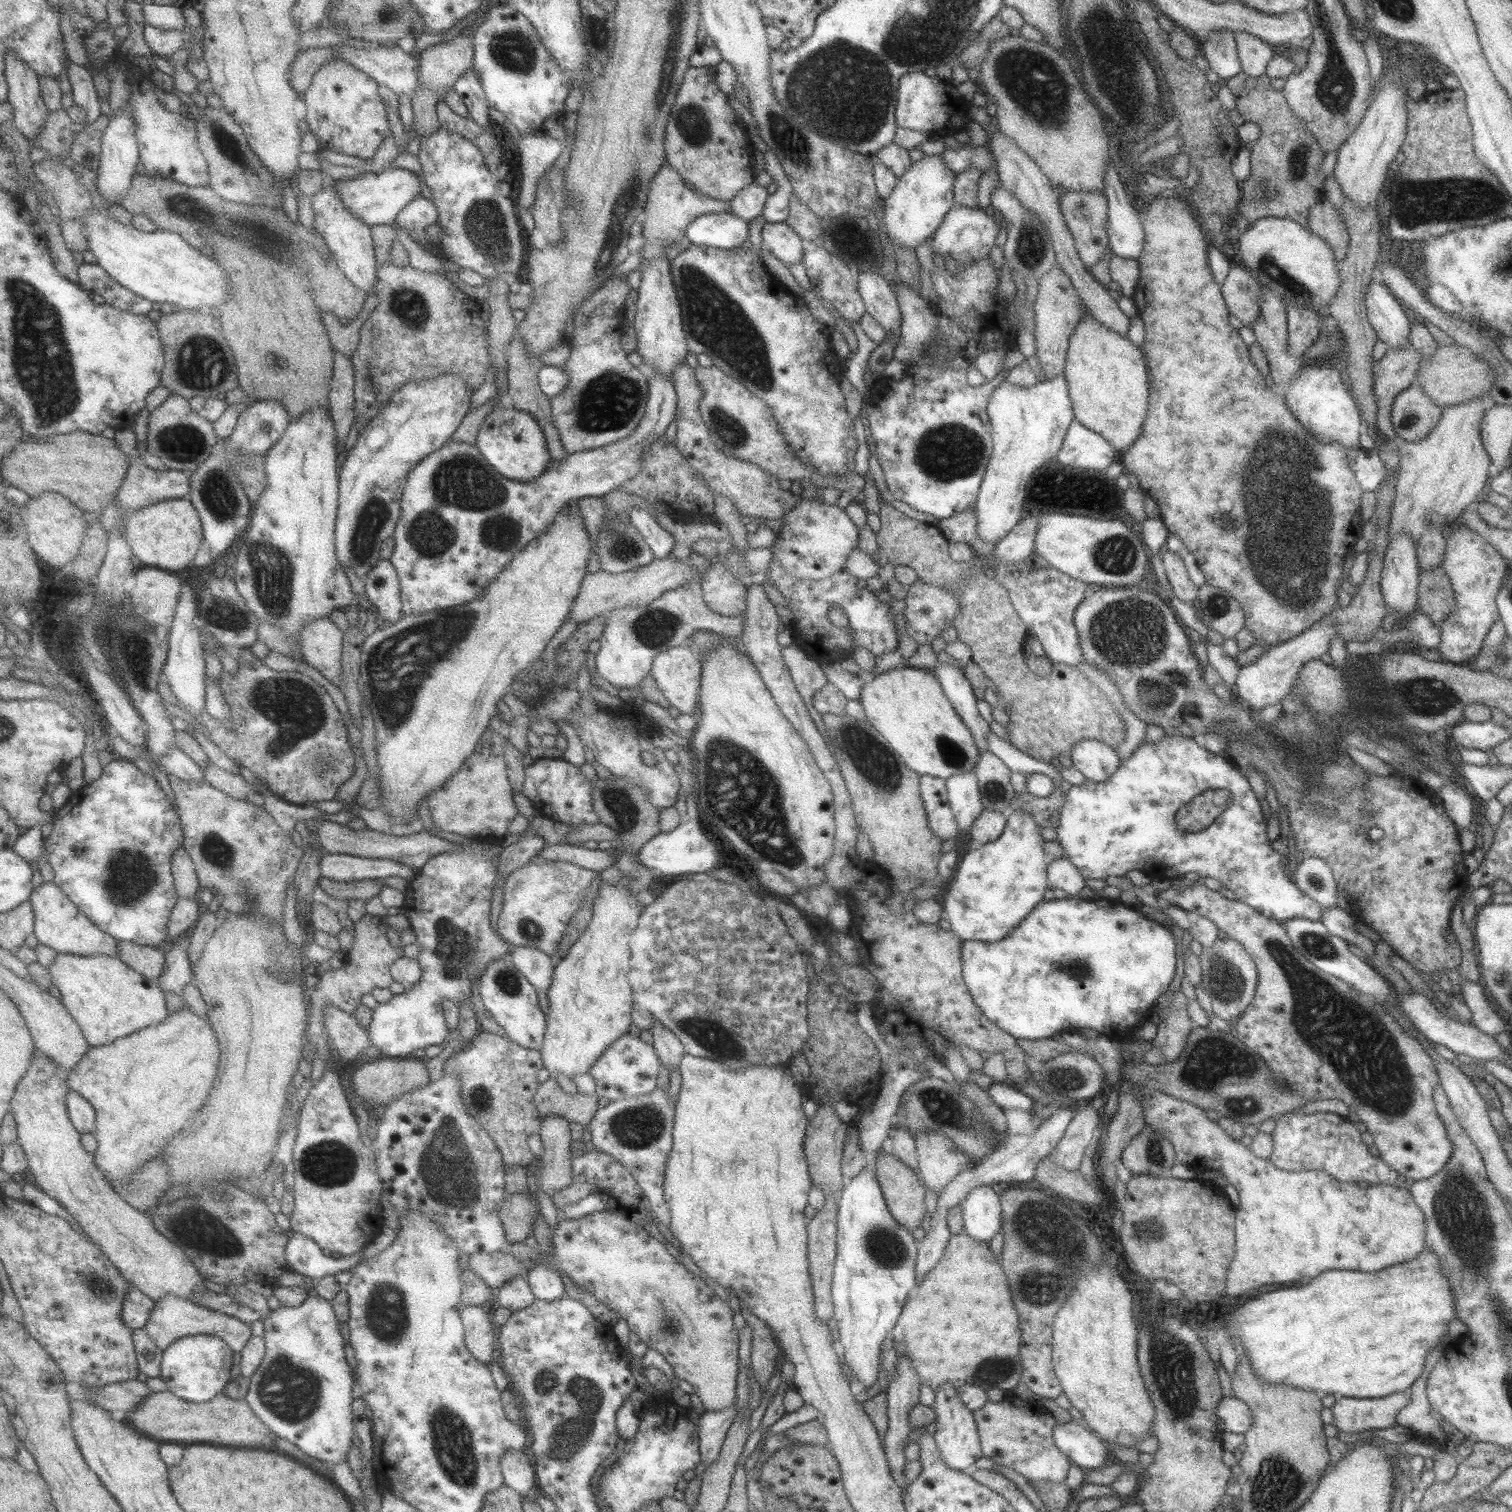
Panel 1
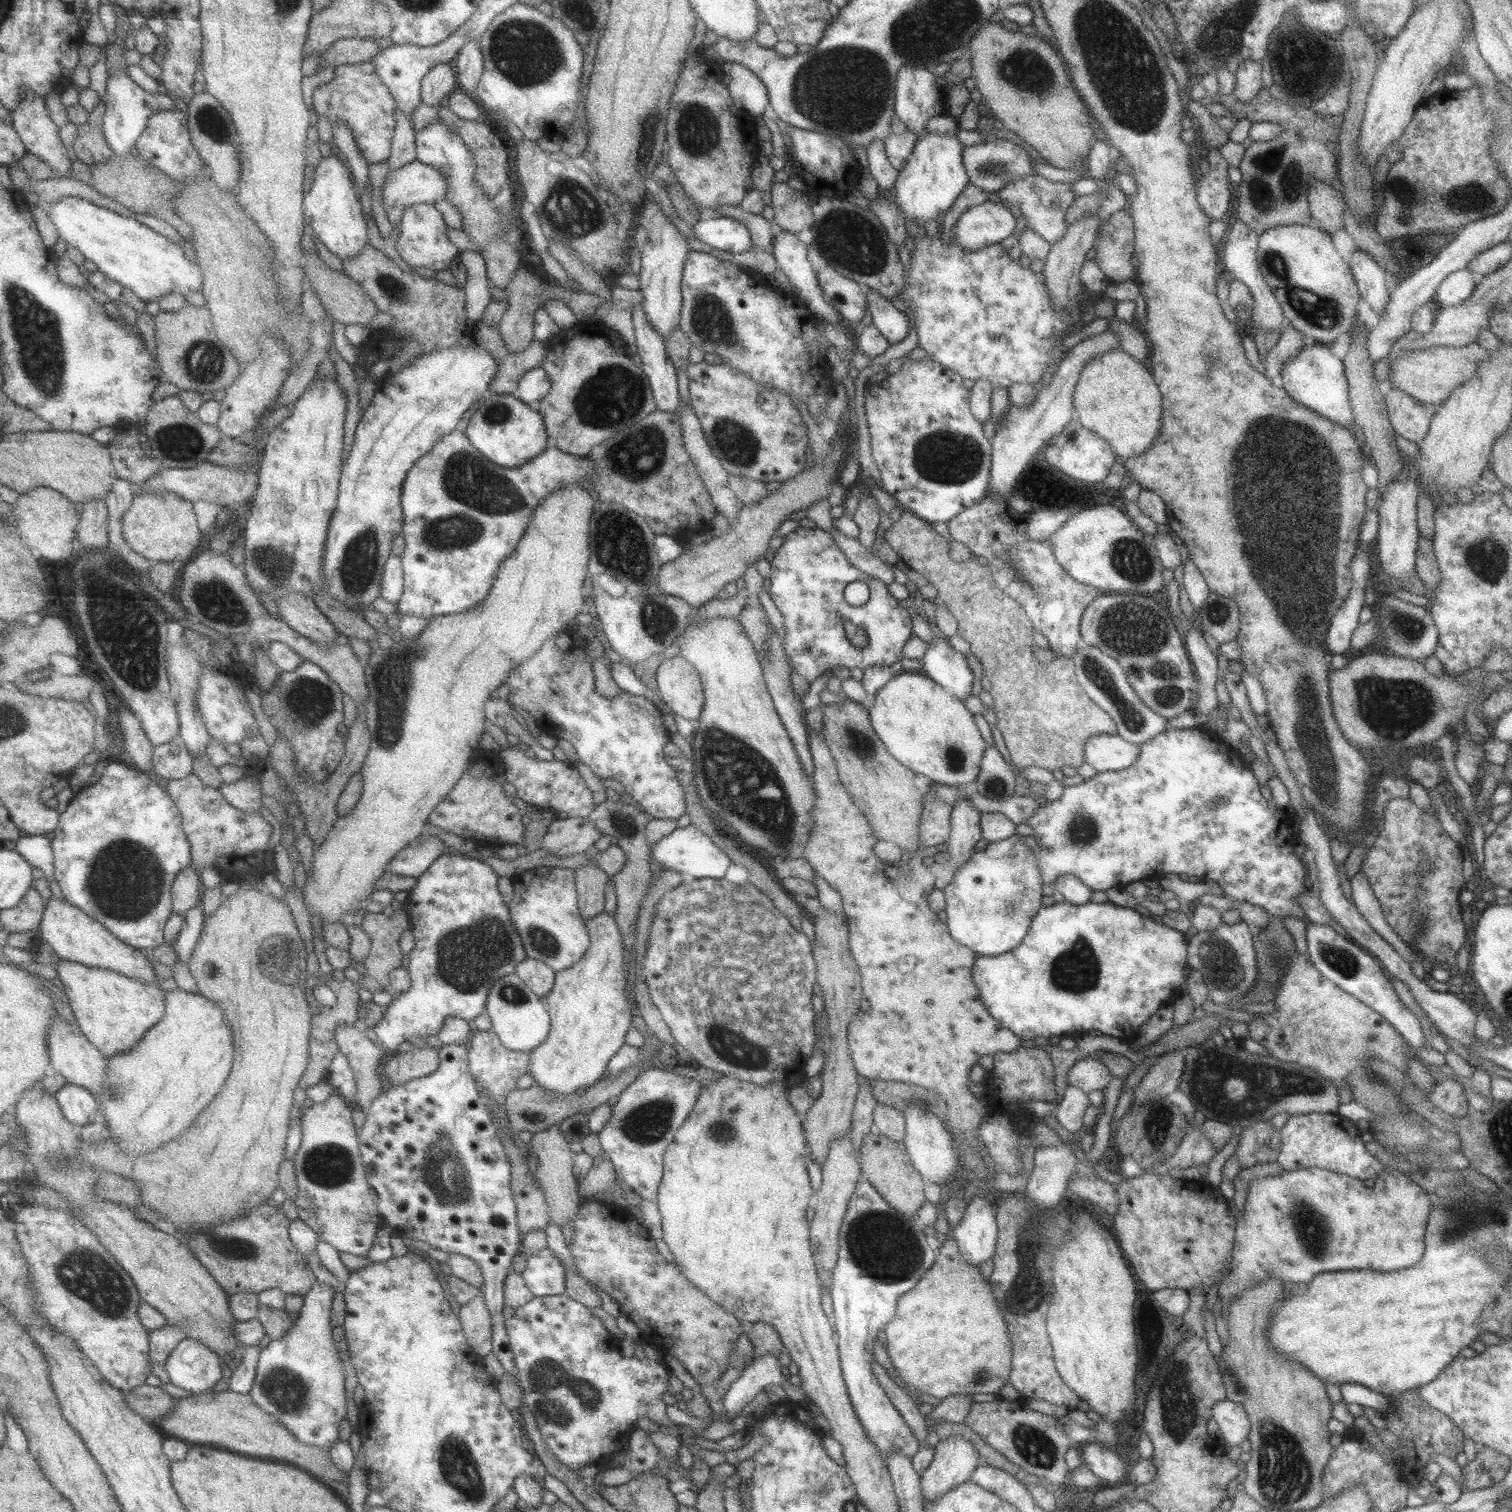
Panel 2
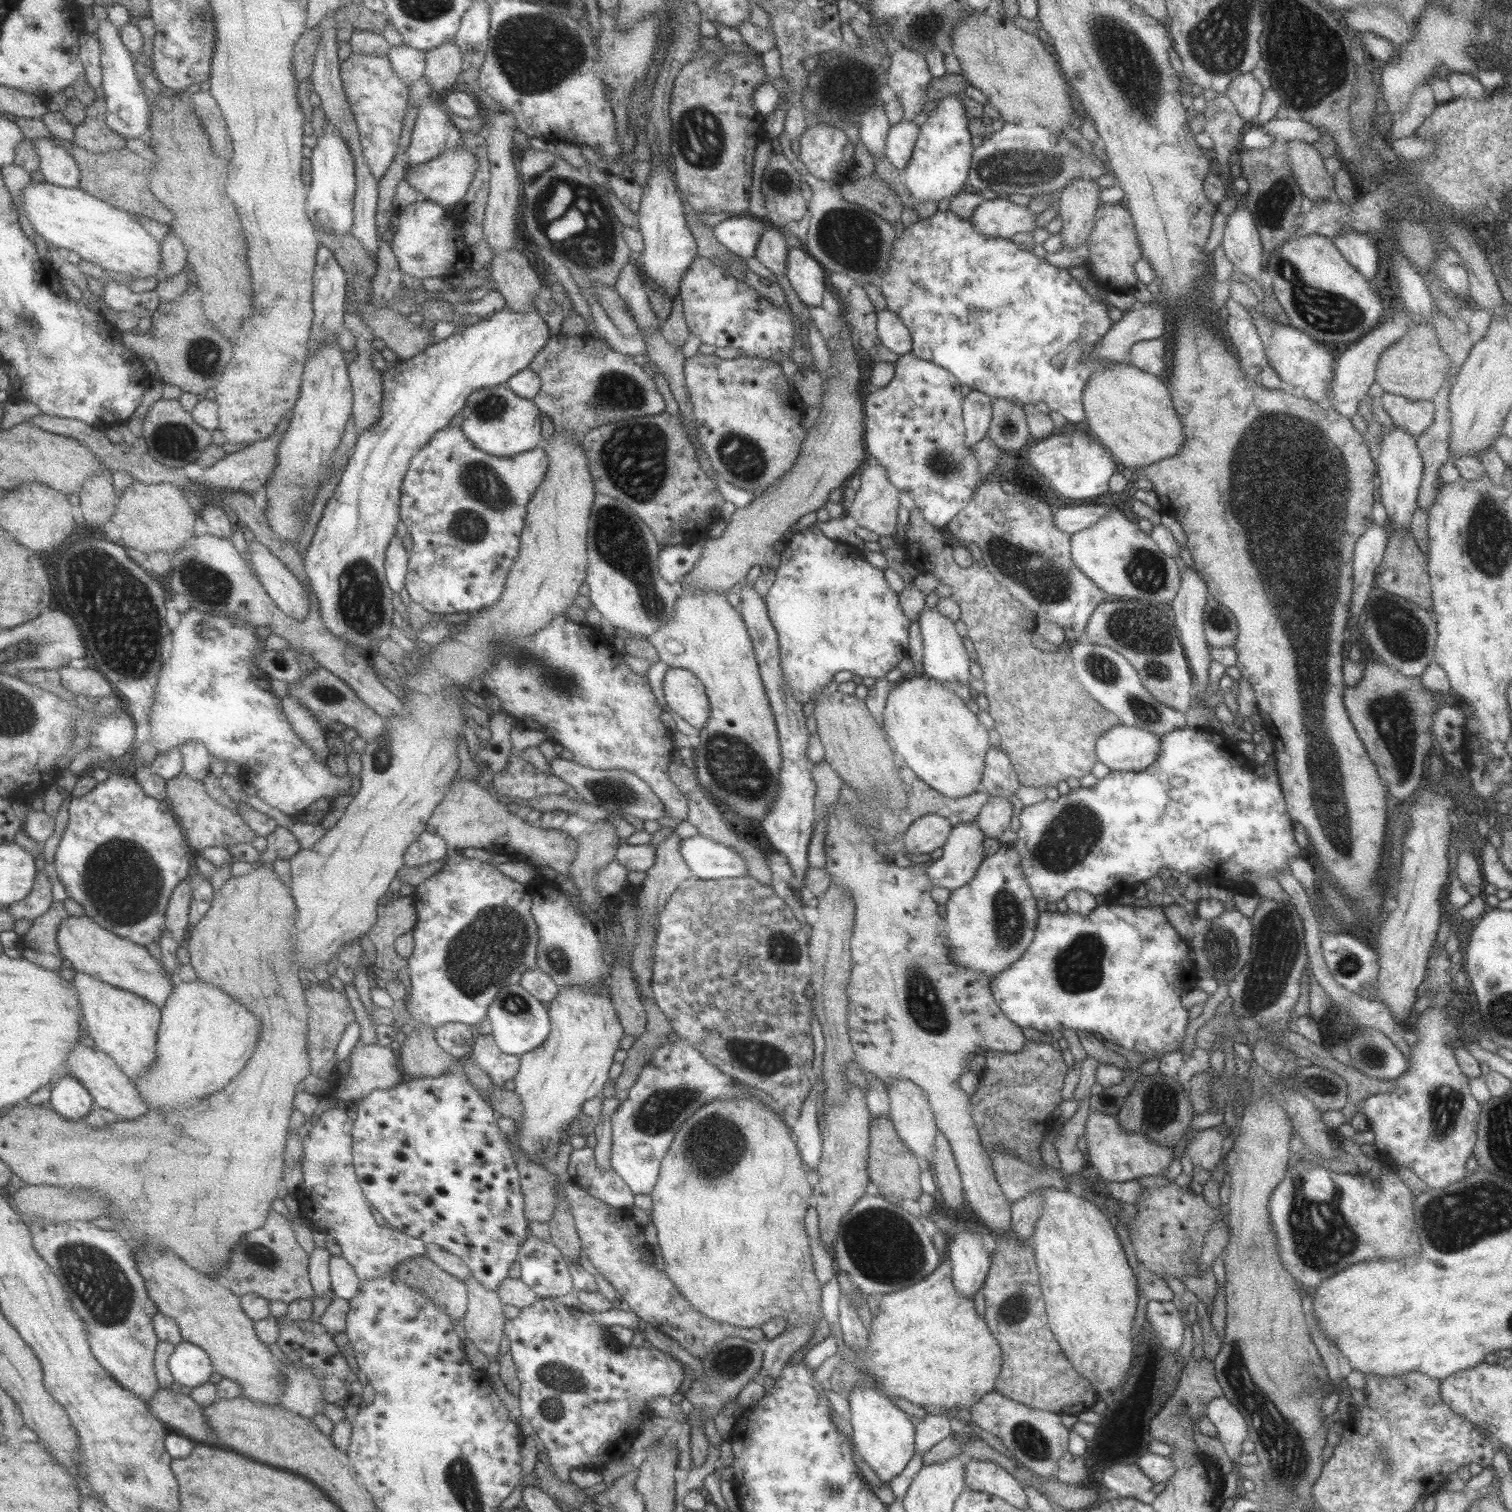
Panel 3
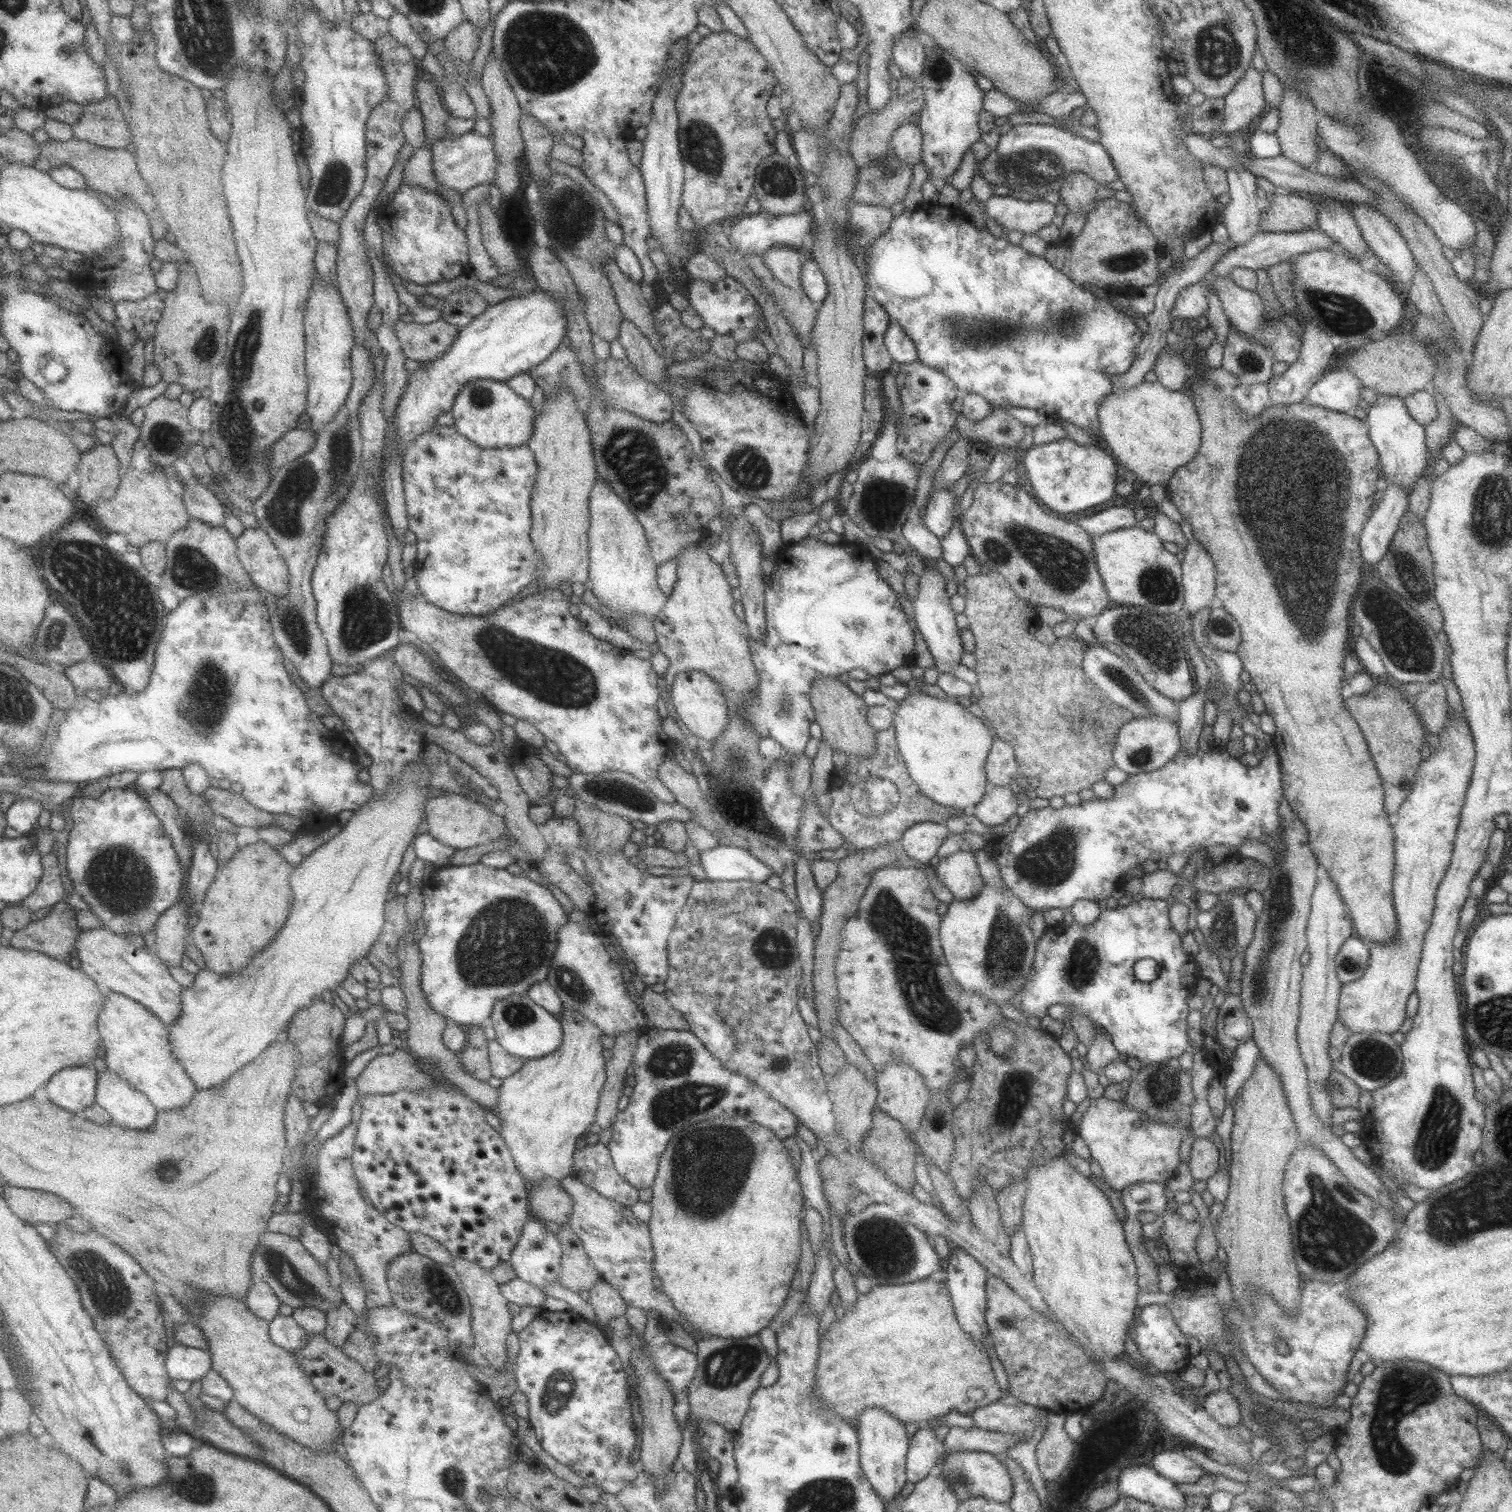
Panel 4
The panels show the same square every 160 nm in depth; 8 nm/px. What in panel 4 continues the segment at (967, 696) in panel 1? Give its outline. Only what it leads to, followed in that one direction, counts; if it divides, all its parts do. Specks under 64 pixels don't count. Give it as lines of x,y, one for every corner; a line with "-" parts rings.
925,568
923,575
919,577
917,594
913,600
912,623
921,633
938,673
953,671
960,664
959,659
964,652
955,623
956,613
949,607
949,597
945,593
945,583
940,573

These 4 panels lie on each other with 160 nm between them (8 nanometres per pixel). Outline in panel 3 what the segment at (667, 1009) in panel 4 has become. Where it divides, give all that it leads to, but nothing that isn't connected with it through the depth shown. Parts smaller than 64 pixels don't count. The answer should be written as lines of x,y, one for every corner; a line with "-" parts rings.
641,998
646,1014
645,1030
634,1040
634,1043
626,1050
626,1057
622,1062
621,1073
612,1081
615,1091
631,1088
631,1085
639,1076
640,1068
647,1064
655,1049
665,1041
673,1037
672,1028
662,1010
648,998

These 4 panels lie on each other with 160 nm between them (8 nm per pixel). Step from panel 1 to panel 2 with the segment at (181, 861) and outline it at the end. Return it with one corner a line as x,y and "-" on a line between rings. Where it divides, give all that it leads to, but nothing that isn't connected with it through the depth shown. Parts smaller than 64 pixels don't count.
192,864
178,872
172,895
174,896
174,910
177,911
177,914
183,914
183,916
202,902
203,884
199,870

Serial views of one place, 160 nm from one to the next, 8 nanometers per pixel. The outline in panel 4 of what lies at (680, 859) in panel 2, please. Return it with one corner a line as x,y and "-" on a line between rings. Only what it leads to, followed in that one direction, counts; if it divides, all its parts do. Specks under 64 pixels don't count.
717,845
698,854
707,880
752,880
760,883
775,873
748,850
737,846

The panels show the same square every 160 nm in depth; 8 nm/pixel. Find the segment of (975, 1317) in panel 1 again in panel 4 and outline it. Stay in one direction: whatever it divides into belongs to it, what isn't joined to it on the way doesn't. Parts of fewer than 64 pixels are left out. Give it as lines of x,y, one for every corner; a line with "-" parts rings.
929,1278
902,1285
875,1285
871,1287
868,1293
859,1293
854,1308
849,1312
845,1311
839,1321
833,1321
829,1329
821,1335
822,1337
818,1344
818,1365
816,1366
816,1376
814,1376
816,1381
815,1385
813,1385
813,1395
824,1404
822,1409
833,1411
840,1416
841,1420
847,1421
849,1424
854,1424
858,1414
865,1407
879,1407
903,1424
905,1422
918,1422
921,1424
930,1418
945,1415
948,1412
971,1415
977,1407
987,1406
987,1404
999,1399
1002,1393
999,1391
999,1386
993,1377
987,1353
984,1351
981,1343
976,1343
963,1332
961,1325
955,1318
954,1308
949,1297
943,1280
935,1282

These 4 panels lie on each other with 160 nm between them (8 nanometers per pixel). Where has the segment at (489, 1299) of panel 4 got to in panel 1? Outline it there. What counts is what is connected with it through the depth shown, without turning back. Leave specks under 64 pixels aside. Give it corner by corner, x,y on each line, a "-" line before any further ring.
462,1306
463,1328
466,1329
466,1347
483,1363
495,1358
495,1334
486,1306

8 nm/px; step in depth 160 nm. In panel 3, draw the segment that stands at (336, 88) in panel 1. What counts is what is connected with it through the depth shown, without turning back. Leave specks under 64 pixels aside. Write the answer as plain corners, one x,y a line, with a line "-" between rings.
353,54
342,61
340,69
344,90
360,128
367,164
377,182
381,182
399,152
407,109
410,106
411,86
398,76
398,72
394,72
389,56

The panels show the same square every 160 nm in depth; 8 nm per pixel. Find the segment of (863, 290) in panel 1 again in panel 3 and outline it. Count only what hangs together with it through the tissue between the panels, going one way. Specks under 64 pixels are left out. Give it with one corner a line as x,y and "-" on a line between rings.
887,308
876,312
876,333
880,343
897,356
910,352
912,340
908,328

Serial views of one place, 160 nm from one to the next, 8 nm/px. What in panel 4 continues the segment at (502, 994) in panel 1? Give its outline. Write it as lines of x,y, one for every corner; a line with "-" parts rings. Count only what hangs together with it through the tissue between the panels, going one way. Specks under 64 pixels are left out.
526,993
507,995
495,1002
488,1023
494,1028
495,1039
503,1050
520,1059
538,1059
551,1054
562,1039
559,1020
535,1004

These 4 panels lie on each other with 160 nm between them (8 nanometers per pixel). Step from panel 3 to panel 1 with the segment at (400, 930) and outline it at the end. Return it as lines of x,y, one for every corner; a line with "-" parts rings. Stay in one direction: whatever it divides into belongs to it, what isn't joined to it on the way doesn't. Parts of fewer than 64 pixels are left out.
366,914
358,923
354,932
354,942
350,952
346,954
345,966
330,969
319,978
319,983
310,992
309,997
309,1042
315,1045
315,1054
326,1063
336,1062
338,1058
331,1044
331,1038
324,1023
324,1006
334,1004
354,1015
361,998
373,992
373,988
387,988
393,984
392,964
403,957
403,951
391,946
384,931
385,922
379,916

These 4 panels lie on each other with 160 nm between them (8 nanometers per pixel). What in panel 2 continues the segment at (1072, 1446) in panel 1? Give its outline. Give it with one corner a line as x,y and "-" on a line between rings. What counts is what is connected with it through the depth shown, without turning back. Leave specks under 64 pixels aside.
1095,1441
1084,1442
1078,1446
1082,1462
1108,1486
1115,1486
1125,1482
1127,1472
1117,1453
1095,1444

